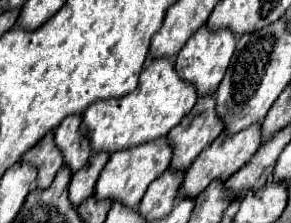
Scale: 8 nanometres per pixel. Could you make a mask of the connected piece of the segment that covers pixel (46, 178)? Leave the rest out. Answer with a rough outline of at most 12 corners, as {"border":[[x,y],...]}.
{"border":[[48,132],[22,156],[40,172],[36,184],[48,188],[62,168],[62,152]]}

